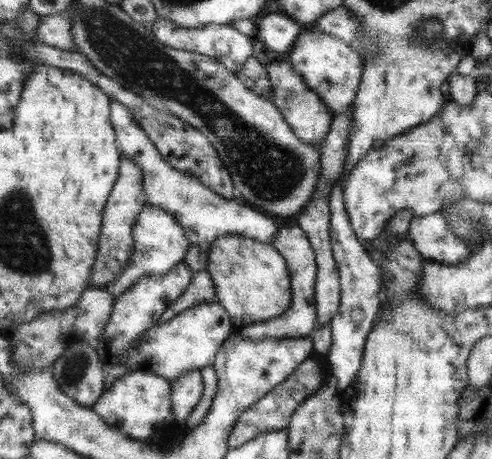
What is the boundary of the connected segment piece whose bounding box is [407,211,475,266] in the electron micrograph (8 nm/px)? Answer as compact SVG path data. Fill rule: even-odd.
M440 211L414 216L407 236L422 257L446 266L468 260L475 249L462 241L456 233L452 233L452 229L448 227L448 219Z

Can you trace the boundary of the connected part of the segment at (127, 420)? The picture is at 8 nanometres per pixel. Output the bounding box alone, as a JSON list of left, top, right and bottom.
[92,372,174,442]

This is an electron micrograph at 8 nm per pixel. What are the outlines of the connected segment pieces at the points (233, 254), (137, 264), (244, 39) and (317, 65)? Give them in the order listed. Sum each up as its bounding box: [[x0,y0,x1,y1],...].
[[205,234,291,329],[108,204,191,302],[150,17,253,77],[285,28,363,115]]

